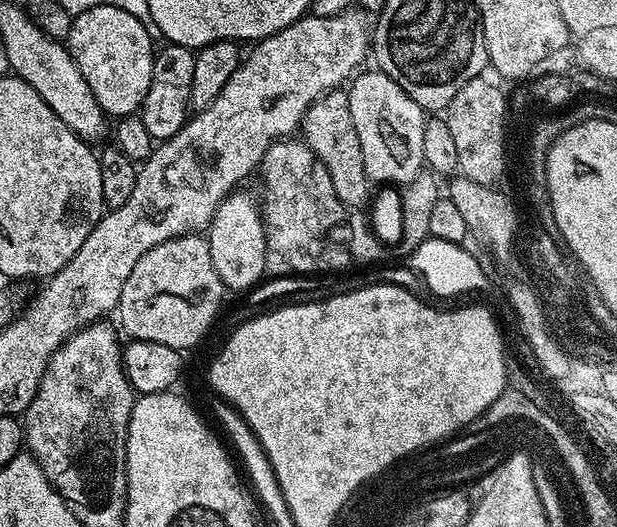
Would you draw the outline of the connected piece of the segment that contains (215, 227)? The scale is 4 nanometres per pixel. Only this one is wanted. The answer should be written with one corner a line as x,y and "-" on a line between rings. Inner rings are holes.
234,190
226,196
207,229
211,262
215,262
215,270
230,293
241,291
244,293
266,275
264,274
265,256
267,257
265,221
261,219
258,201
254,197
252,200
247,193
241,191

